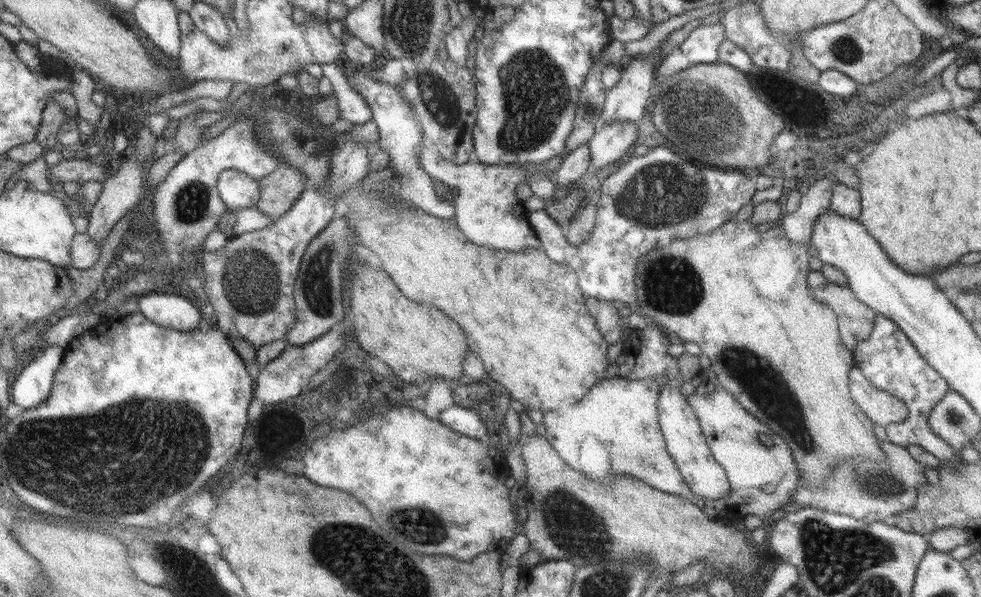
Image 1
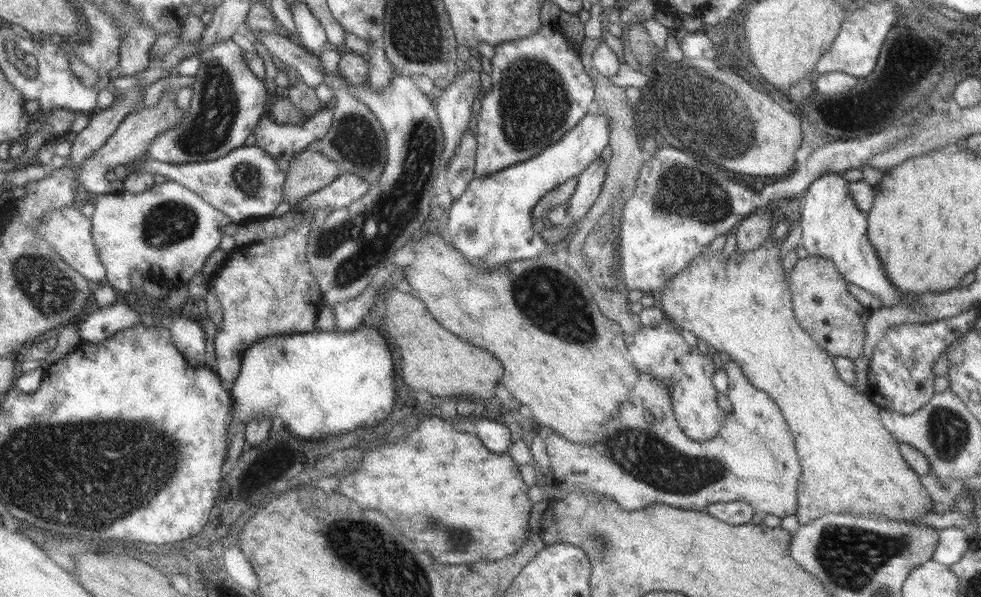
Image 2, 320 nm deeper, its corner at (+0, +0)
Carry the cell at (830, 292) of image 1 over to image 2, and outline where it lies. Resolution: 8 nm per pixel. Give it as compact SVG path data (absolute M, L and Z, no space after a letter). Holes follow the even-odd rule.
M807 255L797 259L788 276L788 289L797 324L829 355L856 359L862 353L864 326L873 310L863 306L847 290L848 282L828 258Z

